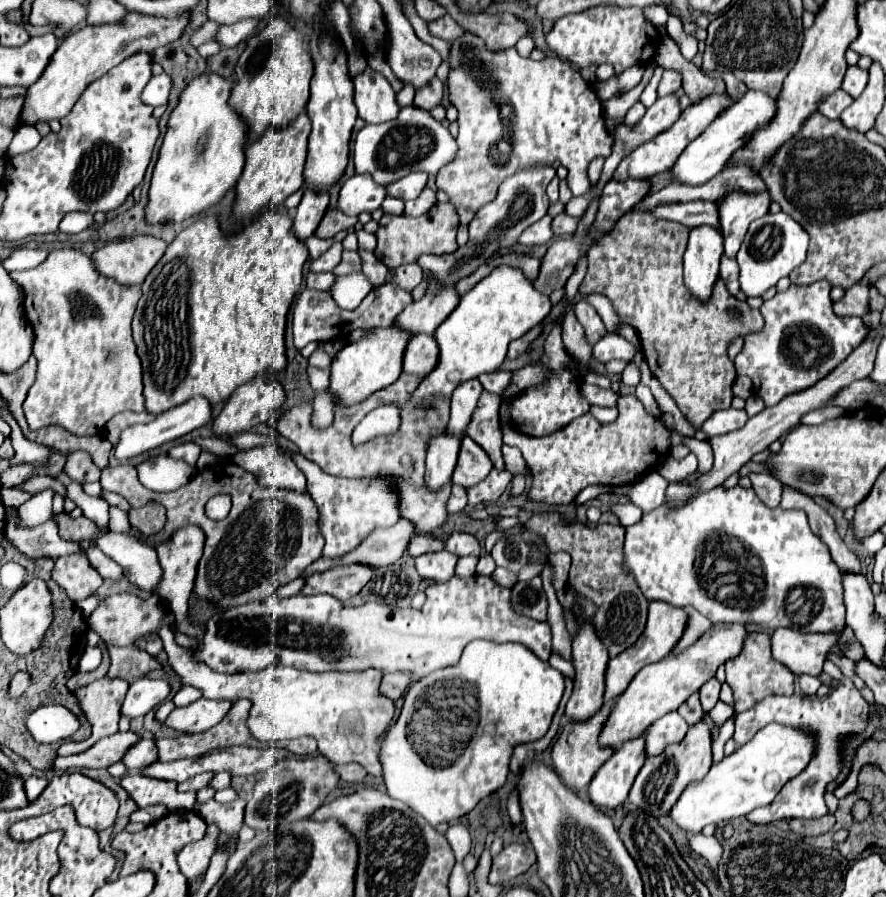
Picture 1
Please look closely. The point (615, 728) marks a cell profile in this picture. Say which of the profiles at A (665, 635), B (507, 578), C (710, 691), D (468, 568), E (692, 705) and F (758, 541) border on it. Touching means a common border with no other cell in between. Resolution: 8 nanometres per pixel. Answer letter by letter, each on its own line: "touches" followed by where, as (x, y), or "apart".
A: touches (638, 673)
B: apart
C: touches (706, 683)
D: apart
E: touches (686, 699)
F: touches (729, 622)

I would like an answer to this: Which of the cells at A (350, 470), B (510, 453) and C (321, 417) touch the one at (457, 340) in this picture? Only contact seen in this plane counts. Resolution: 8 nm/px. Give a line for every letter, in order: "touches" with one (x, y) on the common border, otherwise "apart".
A: touches (415, 390)
B: apart
C: apart

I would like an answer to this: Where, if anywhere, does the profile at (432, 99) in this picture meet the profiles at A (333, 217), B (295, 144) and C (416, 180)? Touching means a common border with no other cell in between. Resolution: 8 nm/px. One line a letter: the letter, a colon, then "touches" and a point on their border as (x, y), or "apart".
A: apart
B: apart
C: apart

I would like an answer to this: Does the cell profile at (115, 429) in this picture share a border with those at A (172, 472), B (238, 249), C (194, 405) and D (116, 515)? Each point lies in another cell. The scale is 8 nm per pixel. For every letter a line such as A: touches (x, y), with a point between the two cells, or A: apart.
A: apart
B: touches (150, 412)
C: touches (131, 426)
D: apart

